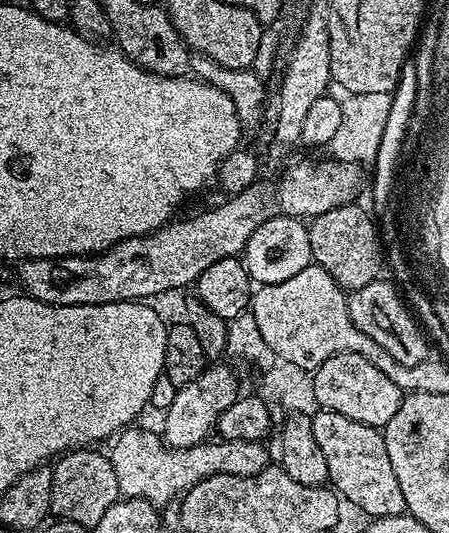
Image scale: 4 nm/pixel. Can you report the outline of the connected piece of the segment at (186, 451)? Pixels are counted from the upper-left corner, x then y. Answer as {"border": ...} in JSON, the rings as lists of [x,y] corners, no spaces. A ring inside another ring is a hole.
{"border":[[[134,424],[118,432],[112,442],[114,447],[108,450],[108,457],[116,472],[119,495],[124,498],[143,498],[159,508],[165,507],[165,502],[172,501],[174,497],[175,501],[210,474],[239,474],[253,478],[272,462],[262,442],[224,438],[177,450],[167,446],[157,431],[137,426]]]}

